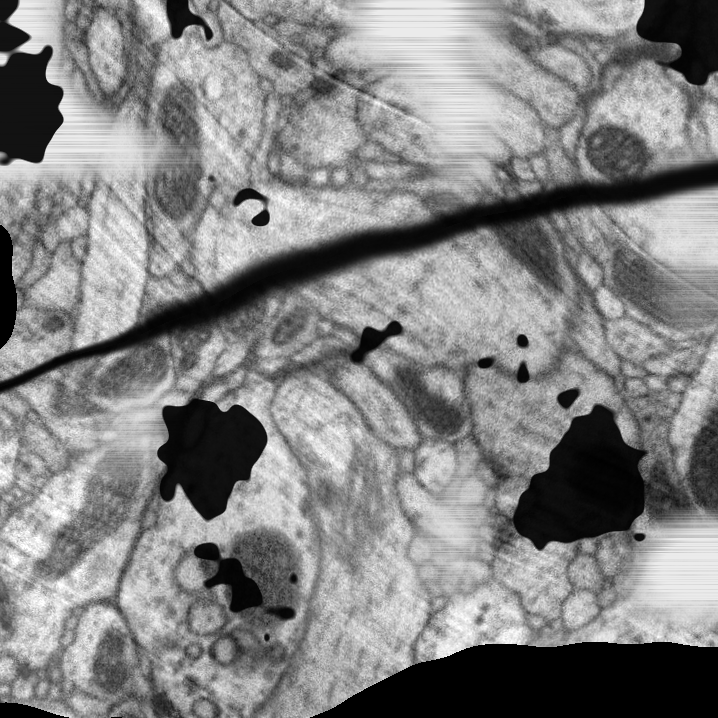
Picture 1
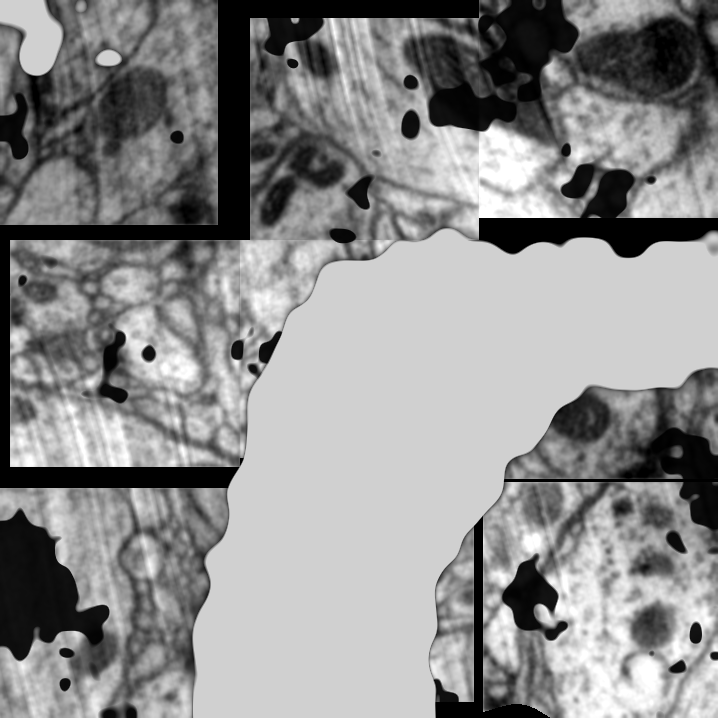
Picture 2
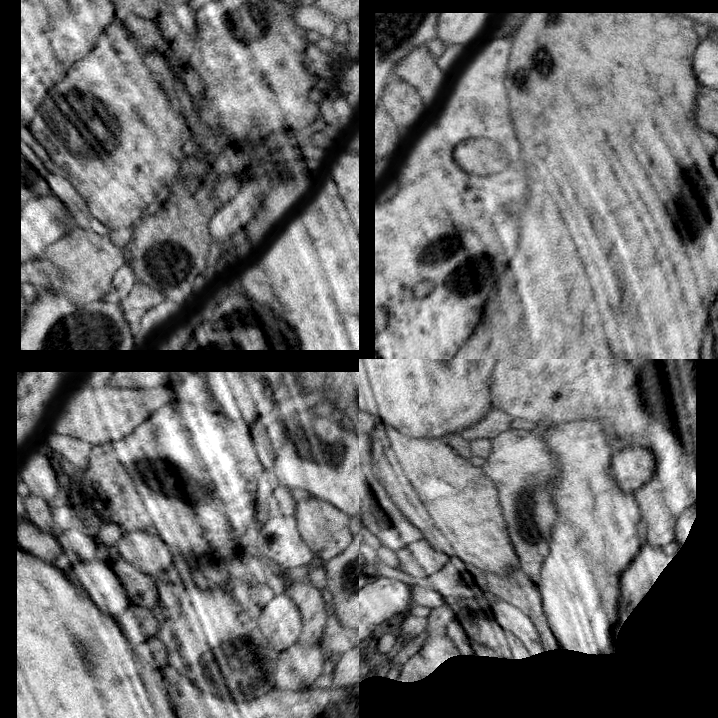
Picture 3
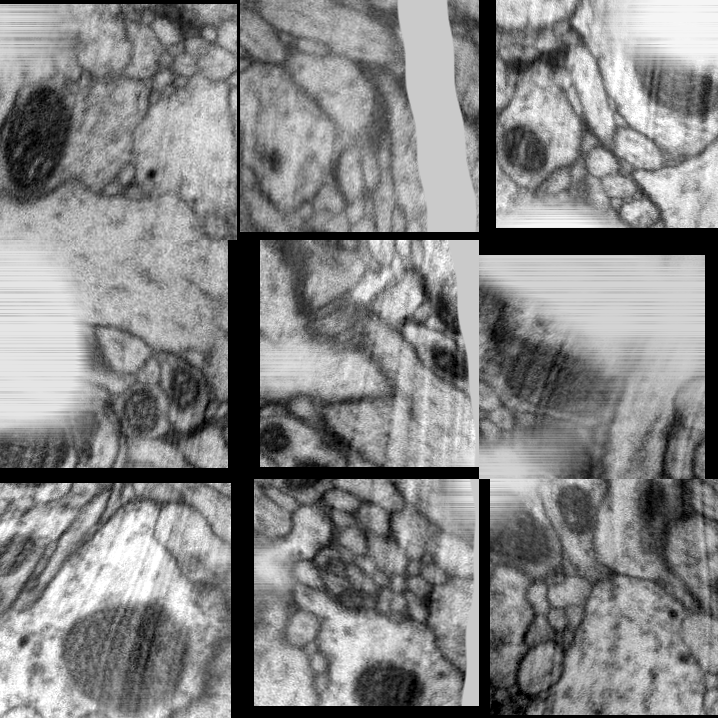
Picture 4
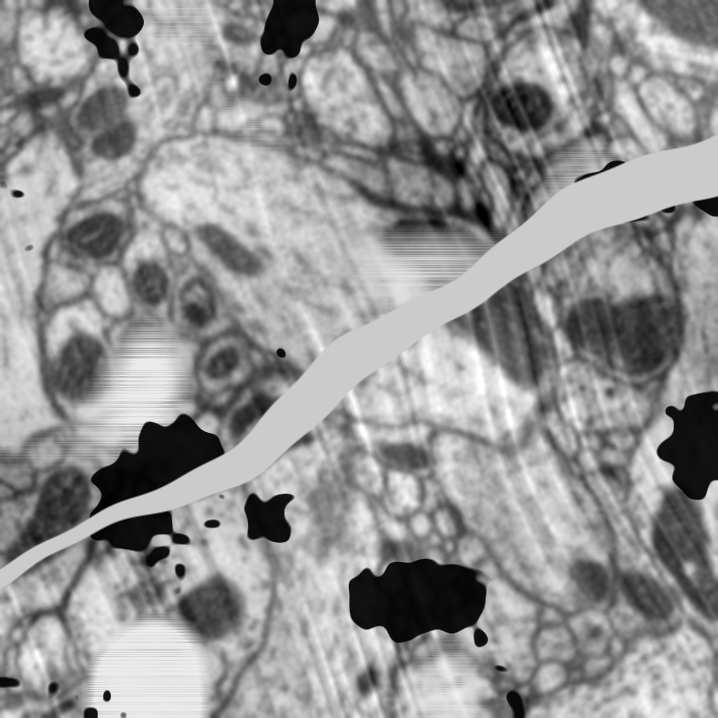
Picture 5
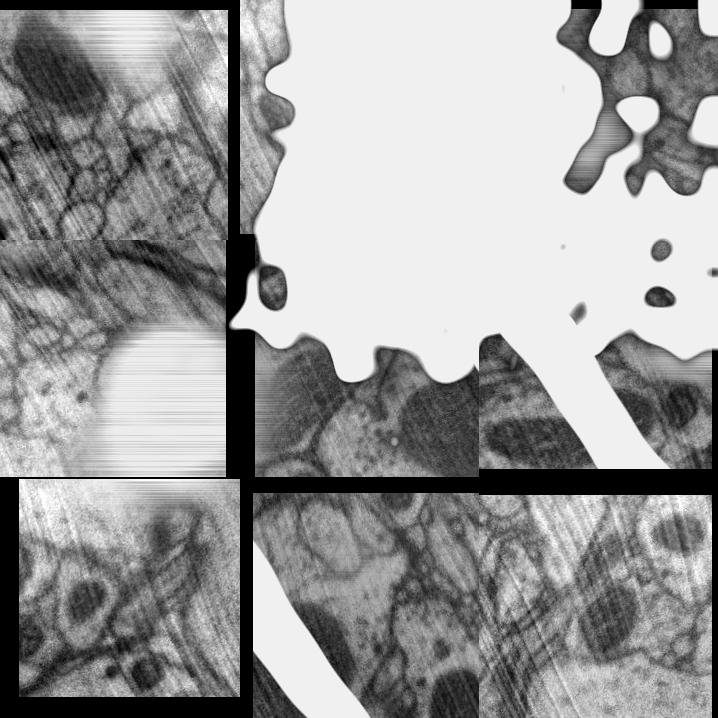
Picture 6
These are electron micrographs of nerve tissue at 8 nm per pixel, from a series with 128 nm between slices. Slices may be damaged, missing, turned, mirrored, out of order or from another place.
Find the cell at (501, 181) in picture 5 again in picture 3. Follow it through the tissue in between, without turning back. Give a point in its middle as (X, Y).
(141, 588)

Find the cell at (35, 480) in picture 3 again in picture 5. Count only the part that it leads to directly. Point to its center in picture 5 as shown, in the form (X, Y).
(433, 108)

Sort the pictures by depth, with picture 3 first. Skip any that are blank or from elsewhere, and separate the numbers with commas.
3, 2, 5, 1, 4, 6

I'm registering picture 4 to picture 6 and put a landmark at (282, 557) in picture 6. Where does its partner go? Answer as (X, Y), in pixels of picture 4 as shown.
(140, 559)

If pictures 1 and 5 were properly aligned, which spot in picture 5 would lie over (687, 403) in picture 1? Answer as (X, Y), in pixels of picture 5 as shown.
(638, 472)

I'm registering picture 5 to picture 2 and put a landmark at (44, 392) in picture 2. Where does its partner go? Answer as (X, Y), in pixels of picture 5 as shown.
(237, 149)

